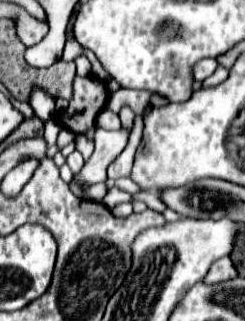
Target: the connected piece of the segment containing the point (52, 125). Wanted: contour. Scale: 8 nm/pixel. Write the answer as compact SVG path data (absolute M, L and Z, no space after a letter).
M56 118L47 121L44 124L44 138L47 141L47 147L56 144L58 133L61 131L62 126L58 123Z

